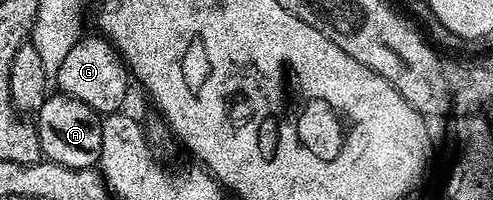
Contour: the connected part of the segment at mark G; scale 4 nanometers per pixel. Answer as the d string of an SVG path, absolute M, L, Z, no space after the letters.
M103 35L96 37L81 36L80 40L70 48L70 53L63 60L57 77L54 80L59 92L65 97L73 97L86 107L90 107L96 113L107 115L121 112L124 100L128 97L128 81L130 74L128 66L120 58L120 52L116 50L111 41Z

